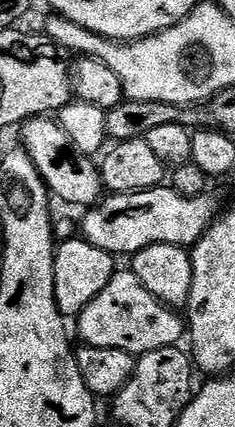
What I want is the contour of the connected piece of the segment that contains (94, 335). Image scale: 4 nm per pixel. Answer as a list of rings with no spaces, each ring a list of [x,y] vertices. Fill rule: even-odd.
[[[131,269],[117,270],[116,275],[106,285],[90,305],[78,316],[80,335],[89,347],[102,349],[122,349],[134,356],[145,355],[154,349],[177,346],[186,335],[186,323],[179,310],[166,307],[156,300],[140,284]]]

